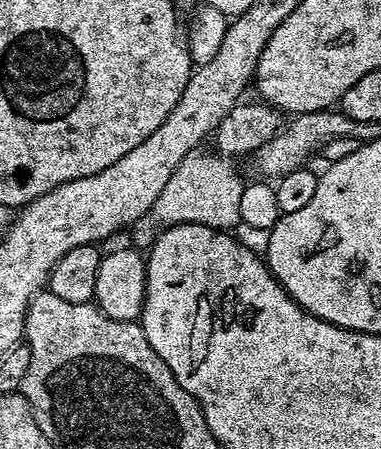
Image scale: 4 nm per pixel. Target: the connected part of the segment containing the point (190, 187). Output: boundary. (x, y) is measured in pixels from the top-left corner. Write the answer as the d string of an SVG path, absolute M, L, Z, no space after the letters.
M190 156L184 158L175 168L171 180L159 192L159 200L155 200L151 211L151 217L146 216L133 223L132 245L137 248L145 248L152 243L155 237L152 218L165 226L177 226L181 222L191 224L203 224L216 230L232 231L241 226L239 216L239 196L243 196L243 188L246 183L241 179L237 171L238 164L232 157L214 156L215 158L196 158Z

